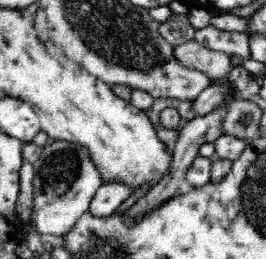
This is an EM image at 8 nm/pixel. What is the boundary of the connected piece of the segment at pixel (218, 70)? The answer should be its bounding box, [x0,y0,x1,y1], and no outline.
[173,39,232,81]

